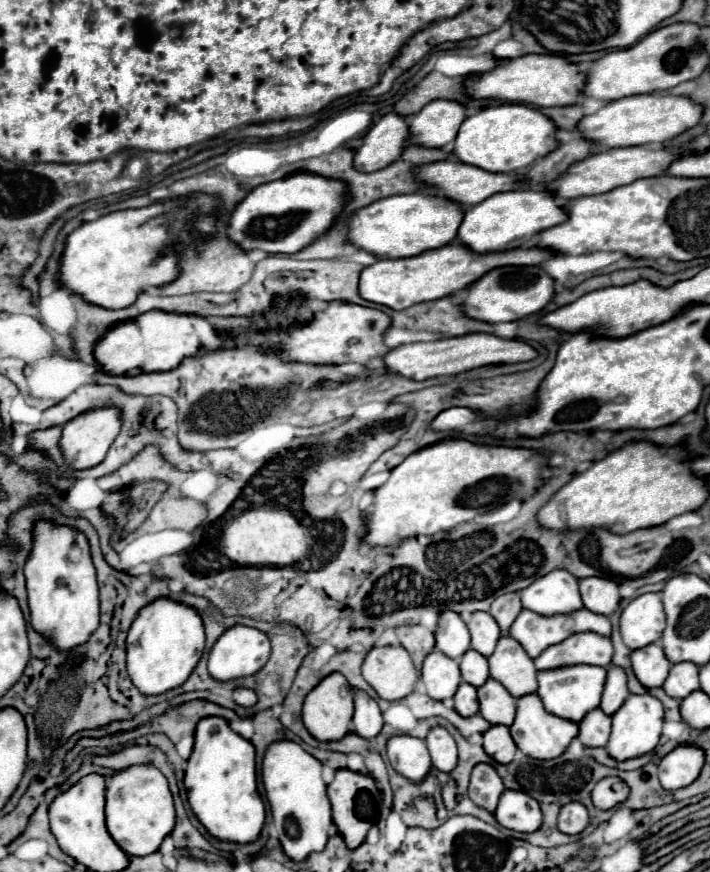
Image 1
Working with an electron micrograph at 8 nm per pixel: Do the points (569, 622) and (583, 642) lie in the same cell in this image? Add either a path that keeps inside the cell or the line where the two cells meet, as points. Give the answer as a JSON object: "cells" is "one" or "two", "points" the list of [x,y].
{"cells":"two","points":[[533,660],[539,657],[550,645],[560,643],[560,641],[564,641],[564,639],[571,637],[574,633],[594,632],[610,638]]}

